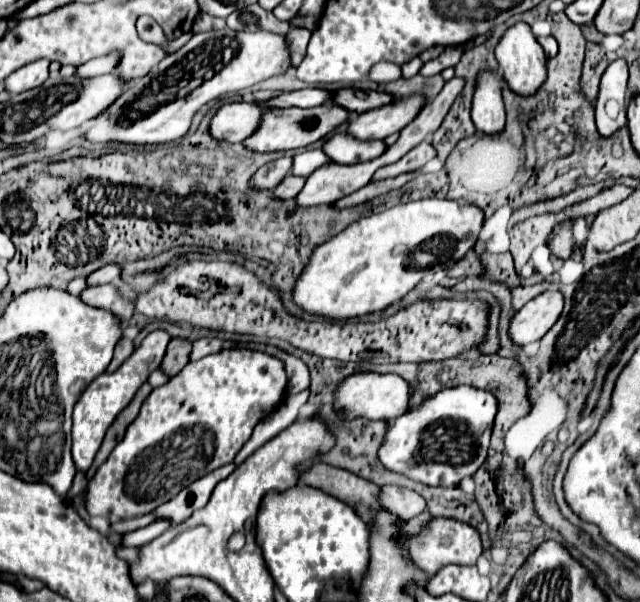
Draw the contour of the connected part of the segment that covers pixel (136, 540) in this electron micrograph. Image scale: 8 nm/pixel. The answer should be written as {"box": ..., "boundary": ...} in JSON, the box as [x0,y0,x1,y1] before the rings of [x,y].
{"box":[122,518,172,548],"boundary":[[[158,518],[156,522],[148,524],[148,526],[144,526],[144,528],[138,528],[138,530],[134,530],[134,532],[130,532],[130,534],[126,534],[126,536],[122,538],[122,544],[124,544],[124,546],[132,546],[132,548],[140,548],[140,546],[152,542],[156,536],[164,534],[170,526],[172,526],[172,520],[166,520],[166,518],[160,520],[160,518]]]}

